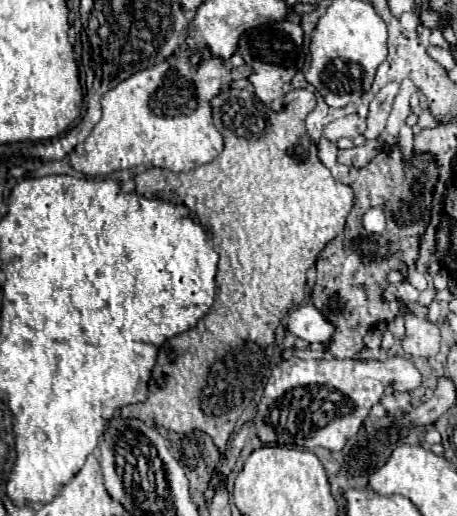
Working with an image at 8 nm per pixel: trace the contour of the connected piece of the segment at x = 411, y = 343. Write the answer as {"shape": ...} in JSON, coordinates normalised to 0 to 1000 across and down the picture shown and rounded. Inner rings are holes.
{"shape":[[[921,597],[908,612],[886,612],[886,651],[882,678],[904,694],[943,694],[961,682],[965,651],[961,636],[930,616],[934,597]]]}

